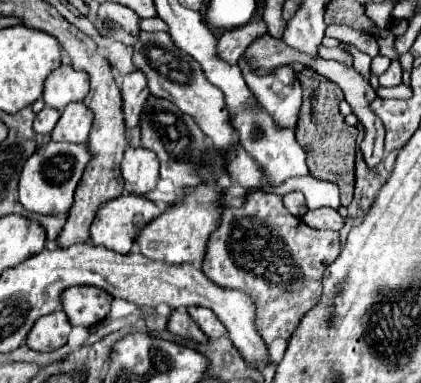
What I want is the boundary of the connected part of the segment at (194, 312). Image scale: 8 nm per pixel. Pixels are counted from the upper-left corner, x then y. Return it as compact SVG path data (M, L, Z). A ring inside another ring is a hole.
M190 306L188 314L208 338L222 338L222 336L228 334L226 326L216 318L216 314L212 310L206 310L206 308L200 308L200 306Z

